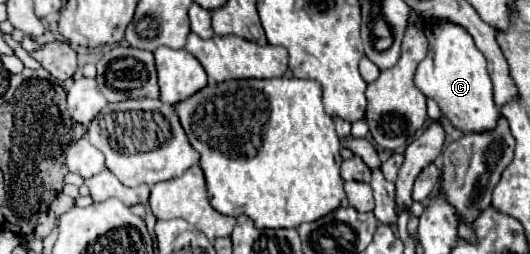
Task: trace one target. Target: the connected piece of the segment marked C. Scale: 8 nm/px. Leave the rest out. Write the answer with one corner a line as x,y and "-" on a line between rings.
419,16
415,26
427,36
429,52
421,60
415,72
415,86
429,98
433,98
443,116
451,120
463,132
483,132
491,130
497,124
499,112
493,104
491,78
487,74
485,56
477,50
471,34
449,20
433,20

